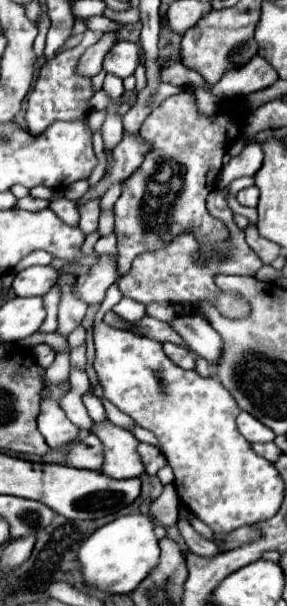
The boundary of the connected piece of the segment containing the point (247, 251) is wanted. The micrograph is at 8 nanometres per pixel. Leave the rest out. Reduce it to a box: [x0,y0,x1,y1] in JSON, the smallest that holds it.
[117,190,263,318]

